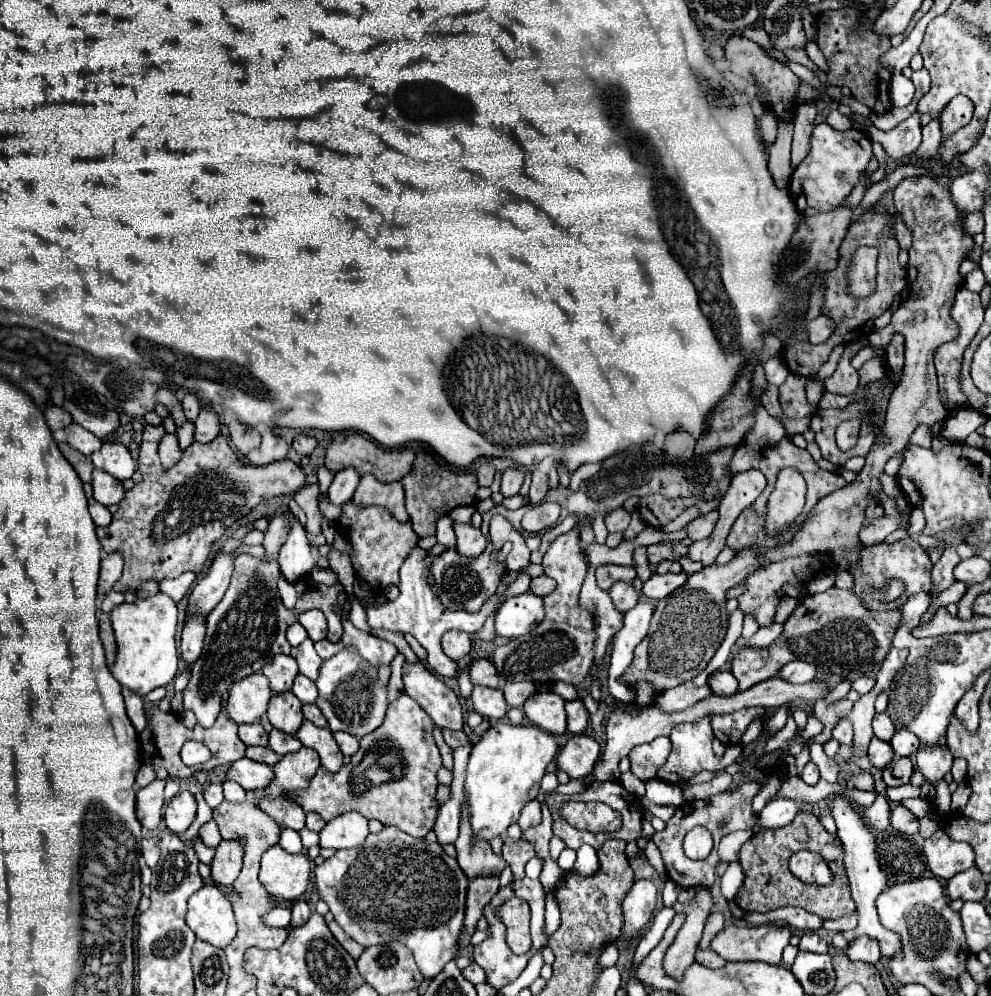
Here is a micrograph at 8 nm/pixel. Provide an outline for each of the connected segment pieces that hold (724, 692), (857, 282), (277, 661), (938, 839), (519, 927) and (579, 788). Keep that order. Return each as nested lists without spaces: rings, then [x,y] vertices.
[[[714,672],[710,688],[716,696],[732,696],[738,692],[738,680],[730,672]]]
[[[858,248],[856,258],[852,262],[852,270],[848,280],[852,282],[850,292],[856,296],[866,296],[874,290],[876,278],[876,250],[874,248]]]
[[[278,654],[274,656],[262,670],[262,674],[268,678],[270,682],[270,690],[274,694],[280,694],[284,690],[290,690],[292,688],[292,682],[298,674],[298,666],[296,666],[296,660],[292,656],[284,656],[284,654]]]
[[[940,828],[924,842],[924,854],[934,876],[950,880],[958,872],[974,866],[974,852],[968,844],[956,842]]]
[[[512,898],[508,900],[508,904],[504,904],[498,910],[502,922],[508,928],[508,936],[506,942],[508,946],[516,952],[516,954],[524,954],[530,948],[530,916],[528,916],[528,904],[520,898]]]
[[[570,780],[564,786],[560,784],[554,792],[558,792],[558,794],[582,794],[582,792],[586,792],[586,788],[588,788],[588,784],[584,780]]]

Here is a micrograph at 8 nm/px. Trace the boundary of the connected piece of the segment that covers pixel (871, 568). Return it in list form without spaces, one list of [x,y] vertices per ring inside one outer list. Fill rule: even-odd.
[[[910,538],[898,540],[898,542],[894,542],[894,544],[882,542],[882,544],[864,548],[862,554],[860,554],[860,566],[856,566],[856,568],[850,570],[852,576],[854,576],[854,580],[856,580],[854,592],[856,592],[856,596],[862,598],[864,606],[870,608],[870,610],[876,610],[876,604],[880,604],[878,610],[894,610],[894,608],[900,608],[900,606],[906,602],[908,596],[912,596],[912,594],[916,594],[916,592],[920,592],[920,590],[924,590],[924,592],[930,592],[930,590],[932,590],[932,578],[930,578],[932,562],[930,562],[926,550],[922,550],[922,548],[920,548],[916,542],[912,542]],[[860,566],[862,566],[862,570],[860,570]],[[892,578],[902,580],[904,586],[906,586],[904,596],[902,596],[900,600],[894,600],[894,602],[882,602],[882,600],[878,598],[880,594],[876,594],[876,596],[872,596],[872,598],[864,598],[864,596],[862,596],[860,590],[862,590],[864,584],[870,584],[870,586],[874,586],[876,590],[880,590],[880,588],[884,586],[884,580],[892,580]]]

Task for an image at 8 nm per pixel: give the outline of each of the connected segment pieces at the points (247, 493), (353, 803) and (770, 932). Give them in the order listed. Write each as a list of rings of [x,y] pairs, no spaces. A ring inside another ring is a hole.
[[[146,426],[142,434],[140,444],[140,458],[138,458],[138,470],[142,472],[142,482],[134,484],[134,488],[126,490],[124,500],[118,504],[116,514],[112,516],[112,524],[106,528],[98,528],[98,538],[104,550],[120,550],[124,556],[124,574],[114,584],[116,592],[126,592],[128,588],[138,588],[142,580],[154,578],[178,578],[184,572],[200,574],[204,568],[204,562],[210,554],[212,544],[224,534],[226,528],[230,528],[240,516],[246,516],[252,508],[256,508],[262,500],[268,500],[272,496],[284,496],[284,494],[296,494],[300,488],[306,486],[306,476],[300,470],[298,464],[292,460],[274,462],[266,468],[254,468],[248,466],[240,459],[234,450],[228,446],[224,436],[218,436],[210,444],[198,444],[194,442],[186,456],[178,464],[174,464],[170,470],[162,470],[158,462],[158,440],[164,426]]]
[[[402,694],[396,702],[388,706],[384,724],[360,740],[360,750],[352,756],[352,762],[344,764],[336,774],[320,768],[310,780],[310,786],[296,796],[298,804],[304,808],[304,812],[316,812],[326,822],[354,810],[360,812],[366,820],[376,818],[384,826],[396,826],[414,838],[424,838],[434,826],[436,772],[442,766],[438,746],[432,738],[432,726],[432,718],[408,694]],[[382,744],[400,750],[400,756],[404,760],[404,774],[396,780],[374,786],[362,772],[360,764],[370,750],[378,750],[378,746]]]
[[[730,924],[720,930],[710,948],[720,954],[726,962],[744,962],[744,960],[760,960],[768,964],[780,964],[782,950],[790,942],[790,930],[778,924],[764,926],[736,926]]]

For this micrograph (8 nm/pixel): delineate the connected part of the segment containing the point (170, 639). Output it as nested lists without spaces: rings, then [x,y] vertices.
[[[158,592],[148,598],[136,598],[136,602],[122,602],[110,612],[112,628],[116,632],[118,654],[112,668],[112,676],[132,692],[146,696],[158,686],[166,686],[174,680],[178,672],[178,654],[176,654],[176,602]]]

